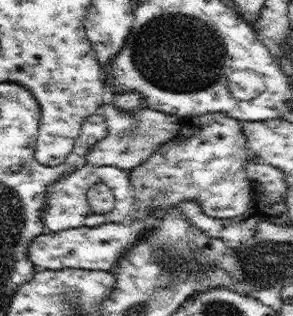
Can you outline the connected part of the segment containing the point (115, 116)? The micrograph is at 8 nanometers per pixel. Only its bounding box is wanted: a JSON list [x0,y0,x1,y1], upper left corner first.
[86,100,180,170]

